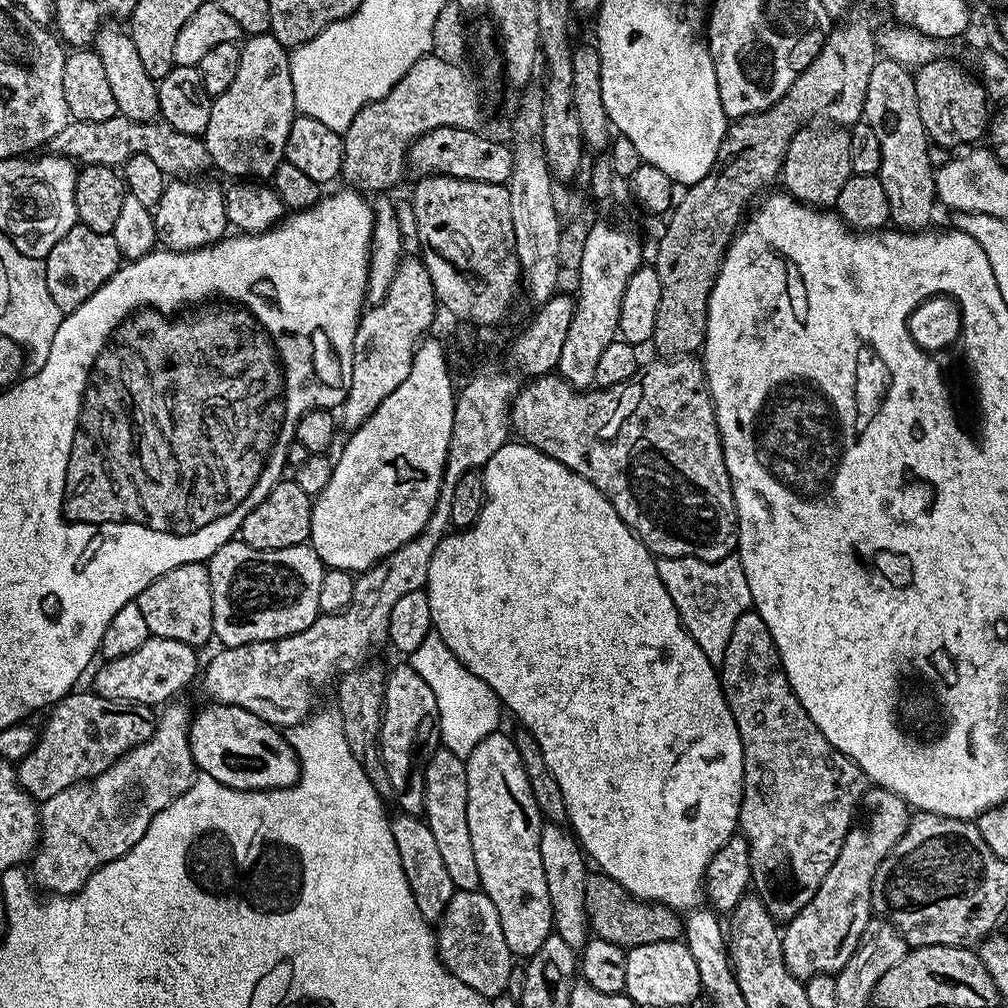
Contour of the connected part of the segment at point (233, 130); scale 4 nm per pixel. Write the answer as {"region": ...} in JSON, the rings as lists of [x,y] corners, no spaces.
{"region":[[[265,34],[263,36],[248,36],[247,39],[243,41],[240,49],[238,75],[234,77],[233,84],[230,85],[221,96],[215,97],[212,101],[210,126],[206,126],[206,130],[202,137],[206,150],[212,159],[212,164],[215,165],[215,167],[220,167],[226,175],[232,176],[228,178],[271,178],[276,172],[276,167],[285,163],[284,151],[286,150],[286,137],[290,135],[290,126],[297,115],[296,103],[294,102],[294,82],[292,81],[292,61],[290,59],[289,49],[284,48],[282,42],[278,42],[278,38],[274,38],[270,34]]]}

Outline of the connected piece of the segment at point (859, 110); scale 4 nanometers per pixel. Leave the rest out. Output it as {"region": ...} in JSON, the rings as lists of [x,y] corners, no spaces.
{"region":[[[858,8],[847,19],[840,22],[845,24],[840,24],[837,28],[835,25],[829,31],[828,41],[824,43],[814,62],[810,62],[810,66],[806,66],[806,70],[802,70],[798,78],[794,78],[790,90],[786,90],[786,94],[782,94],[782,98],[778,98],[774,106],[729,123],[726,134],[722,138],[722,146],[718,146],[718,158],[710,174],[688,185],[686,198],[676,208],[671,209],[667,217],[668,225],[665,226],[664,233],[660,236],[660,245],[656,248],[656,261],[654,261],[658,282],[662,282],[662,298],[658,298],[658,318],[654,318],[654,334],[650,341],[651,347],[656,347],[657,357],[692,356],[703,349],[710,290],[720,273],[728,243],[741,227],[753,201],[765,190],[771,189],[773,187],[771,184],[775,180],[777,183],[784,167],[786,150],[794,134],[798,134],[798,130],[809,127],[813,122],[827,122],[832,126],[851,126],[861,123],[866,90],[870,86],[870,74],[874,74],[874,66],[878,59],[878,45],[871,18],[864,9]]]}

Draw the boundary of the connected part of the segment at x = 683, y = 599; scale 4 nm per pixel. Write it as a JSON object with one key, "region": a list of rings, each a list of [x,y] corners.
{"region":[[[729,554],[718,562],[706,562],[693,556],[662,556],[656,560],[658,578],[662,578],[662,586],[666,586],[666,594],[670,594],[670,602],[678,610],[684,629],[698,642],[702,654],[711,664],[717,666],[724,660],[726,646],[730,642],[730,634],[734,634],[734,624],[742,614],[752,608],[750,582],[746,582],[746,570],[742,570],[739,555]]]}

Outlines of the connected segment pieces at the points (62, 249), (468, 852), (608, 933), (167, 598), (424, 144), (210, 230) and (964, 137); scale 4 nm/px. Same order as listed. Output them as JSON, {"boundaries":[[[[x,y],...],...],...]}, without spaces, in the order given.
{"boundaries":[[[[79,222],[57,242],[43,262],[46,290],[50,290],[50,298],[58,302],[60,311],[65,314],[82,306],[86,298],[93,296],[122,267],[118,242],[114,242],[112,235],[98,234]]],[[[439,747],[436,753],[423,765],[424,770],[424,806],[423,819],[430,826],[430,834],[434,834],[438,851],[442,854],[442,862],[450,874],[450,882],[454,882],[457,890],[474,892],[480,888],[478,862],[474,859],[474,845],[470,843],[470,826],[466,822],[466,770],[465,757],[454,754],[449,748]]],[[[596,870],[586,878],[586,914],[588,915],[589,929],[599,939],[606,942],[620,944],[624,949],[637,948],[650,942],[670,942],[680,940],[686,932],[686,920],[683,915],[677,914],[665,904],[657,904],[655,900],[638,900],[630,895],[621,884],[614,882],[606,873]]],[[[207,563],[183,564],[166,570],[166,574],[154,578],[134,602],[138,610],[142,610],[149,636],[174,638],[174,642],[186,642],[194,649],[213,639],[212,591]]],[[[442,126],[440,129],[430,130],[428,133],[424,133],[421,137],[418,137],[417,140],[409,146],[409,150],[407,152],[407,167],[411,169],[412,172],[413,170],[416,171],[417,173],[415,175],[420,178],[425,176],[453,176],[454,178],[462,178],[463,180],[477,180],[478,182],[490,182],[491,184],[507,185],[511,178],[512,171],[514,170],[515,158],[513,156],[513,150],[507,143],[499,144],[498,141],[491,140],[491,138],[486,135],[487,134],[483,131],[471,132],[466,129],[456,129],[454,126]]],[[[172,178],[165,183],[162,198],[152,213],[156,243],[169,252],[190,252],[224,239],[229,231],[224,188],[207,184],[204,178]]],[[[934,59],[915,69],[918,115],[922,117],[922,126],[931,143],[951,150],[960,150],[965,146],[975,145],[979,141],[976,139],[983,132],[985,135],[989,131],[990,97],[983,83],[973,73],[972,77],[962,65],[944,59]]]]}

